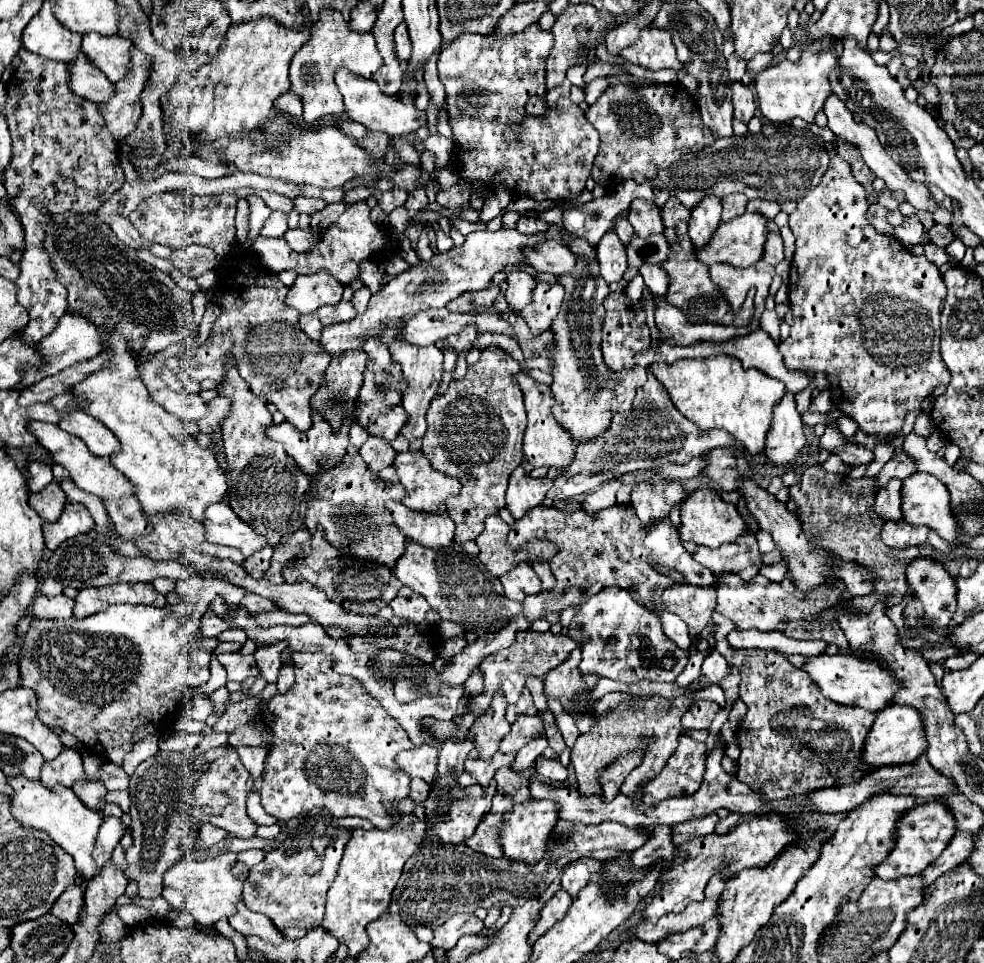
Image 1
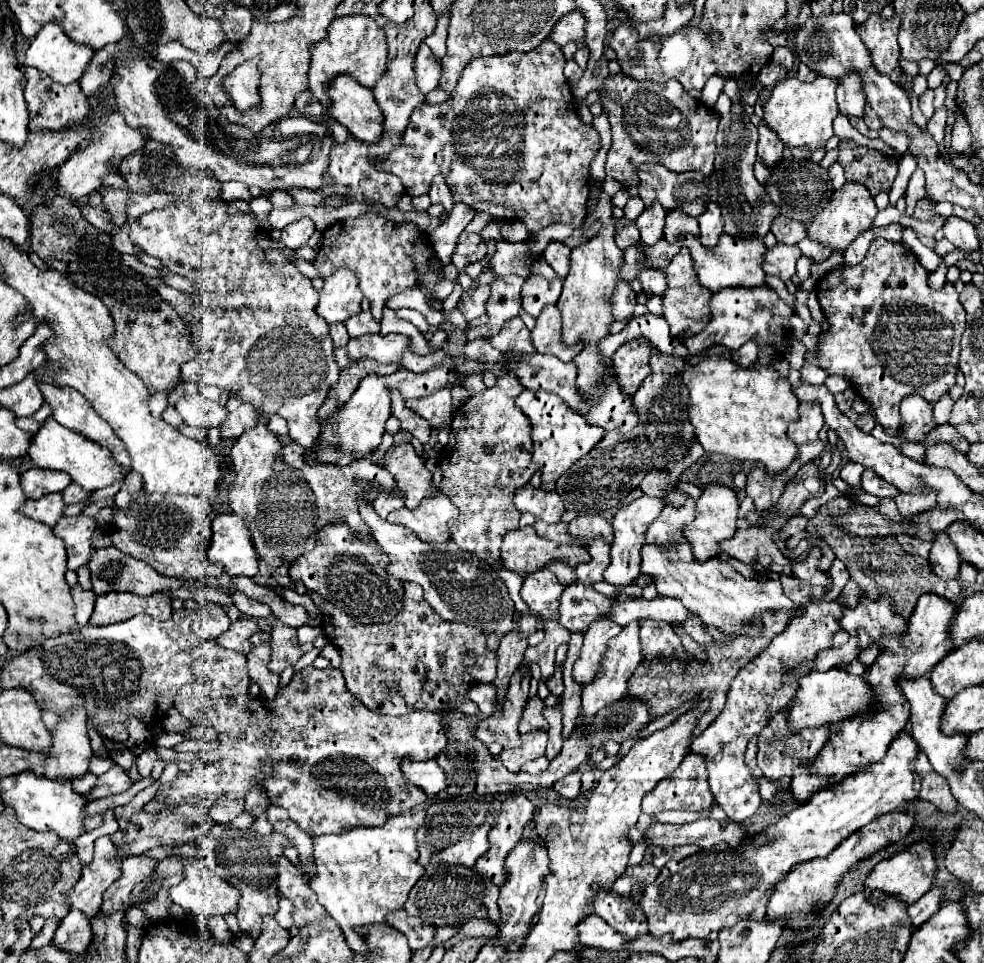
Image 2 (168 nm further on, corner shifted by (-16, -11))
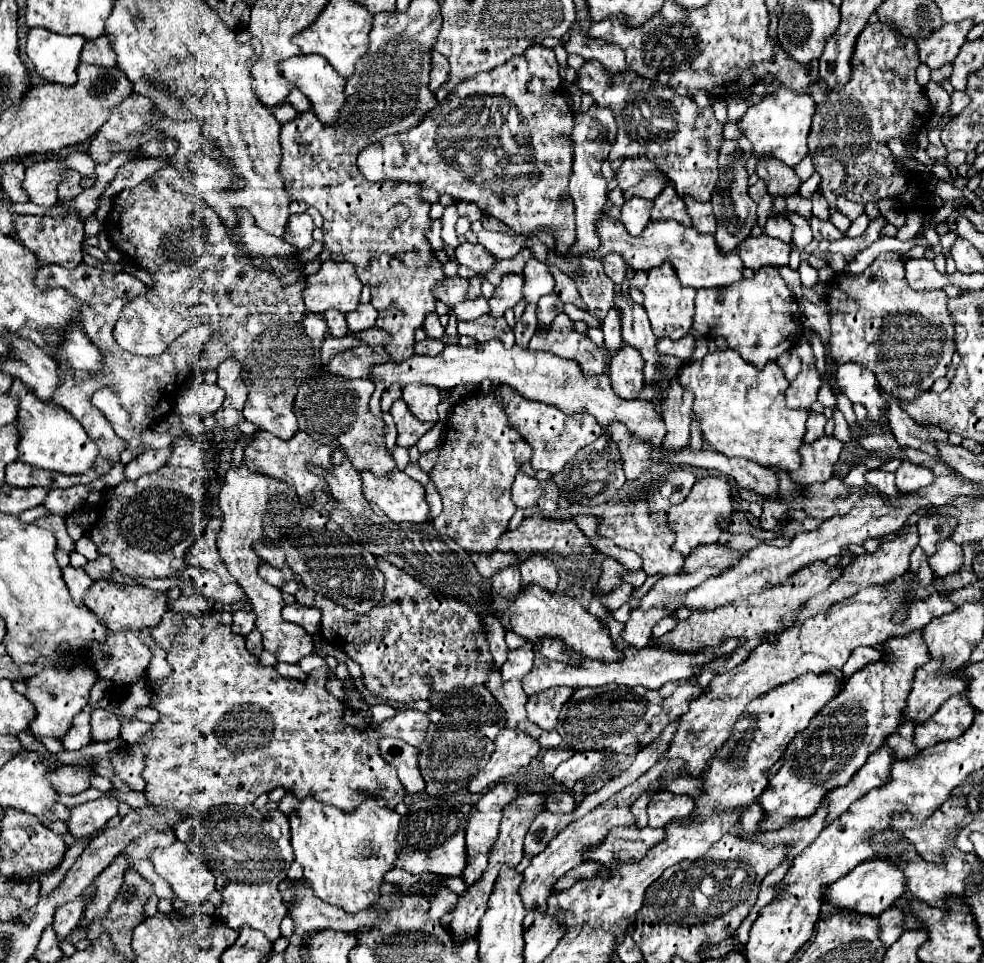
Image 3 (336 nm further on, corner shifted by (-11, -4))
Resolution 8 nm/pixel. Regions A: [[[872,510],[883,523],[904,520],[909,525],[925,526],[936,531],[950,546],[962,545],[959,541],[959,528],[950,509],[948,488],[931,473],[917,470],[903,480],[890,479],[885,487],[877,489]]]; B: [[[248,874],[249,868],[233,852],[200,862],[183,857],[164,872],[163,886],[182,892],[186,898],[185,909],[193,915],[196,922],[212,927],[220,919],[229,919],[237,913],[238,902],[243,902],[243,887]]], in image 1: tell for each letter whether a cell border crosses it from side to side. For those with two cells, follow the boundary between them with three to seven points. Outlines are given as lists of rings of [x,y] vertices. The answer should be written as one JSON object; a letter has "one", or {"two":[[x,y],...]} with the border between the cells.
{"A":{"two":[[902,480],[900,488],[902,519]]},"B":"one"}

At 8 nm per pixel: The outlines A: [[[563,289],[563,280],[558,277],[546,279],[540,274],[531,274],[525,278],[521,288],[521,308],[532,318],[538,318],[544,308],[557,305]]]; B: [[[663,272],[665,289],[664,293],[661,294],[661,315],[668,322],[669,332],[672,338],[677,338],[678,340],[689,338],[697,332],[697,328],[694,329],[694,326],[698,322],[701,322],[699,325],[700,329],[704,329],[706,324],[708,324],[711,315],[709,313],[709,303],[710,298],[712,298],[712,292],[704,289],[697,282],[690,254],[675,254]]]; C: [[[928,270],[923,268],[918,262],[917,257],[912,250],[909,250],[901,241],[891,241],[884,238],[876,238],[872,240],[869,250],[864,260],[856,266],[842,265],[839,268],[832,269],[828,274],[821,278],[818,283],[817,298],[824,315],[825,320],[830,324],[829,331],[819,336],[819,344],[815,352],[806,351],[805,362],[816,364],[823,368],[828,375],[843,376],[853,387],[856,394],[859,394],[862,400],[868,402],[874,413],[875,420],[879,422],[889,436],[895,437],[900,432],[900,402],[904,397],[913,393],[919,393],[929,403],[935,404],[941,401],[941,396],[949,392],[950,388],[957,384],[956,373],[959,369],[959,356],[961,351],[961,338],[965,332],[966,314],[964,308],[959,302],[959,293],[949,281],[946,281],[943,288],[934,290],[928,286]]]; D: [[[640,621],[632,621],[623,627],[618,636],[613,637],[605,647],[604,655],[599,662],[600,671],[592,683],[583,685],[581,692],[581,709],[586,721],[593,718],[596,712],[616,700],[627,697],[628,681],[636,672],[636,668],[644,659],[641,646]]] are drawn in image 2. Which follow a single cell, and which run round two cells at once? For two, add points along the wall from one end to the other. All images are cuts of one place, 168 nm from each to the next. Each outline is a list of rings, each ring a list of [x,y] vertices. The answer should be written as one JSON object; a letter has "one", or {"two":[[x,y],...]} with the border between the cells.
{"A":"one","B":"one","C":"one","D":"one"}

